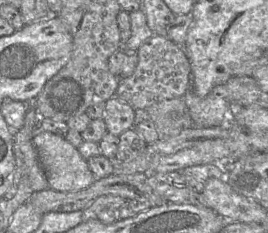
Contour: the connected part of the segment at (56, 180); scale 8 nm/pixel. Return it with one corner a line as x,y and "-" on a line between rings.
43,131
33,136
32,143
50,189
75,192
86,189
96,181
87,161
64,137

